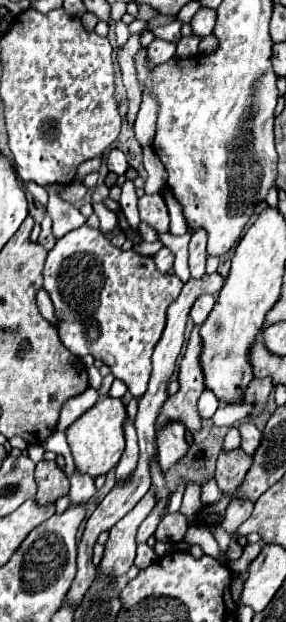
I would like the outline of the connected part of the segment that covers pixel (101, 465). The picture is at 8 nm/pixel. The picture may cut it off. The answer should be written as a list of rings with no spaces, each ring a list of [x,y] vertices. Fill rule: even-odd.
[[[102,397],[90,411],[86,411],[76,423],[72,423],[66,431],[68,445],[74,455],[74,463],[78,471],[84,471],[92,477],[108,473],[120,461],[126,441],[124,441],[124,423],[126,423],[126,407],[120,399]]]

